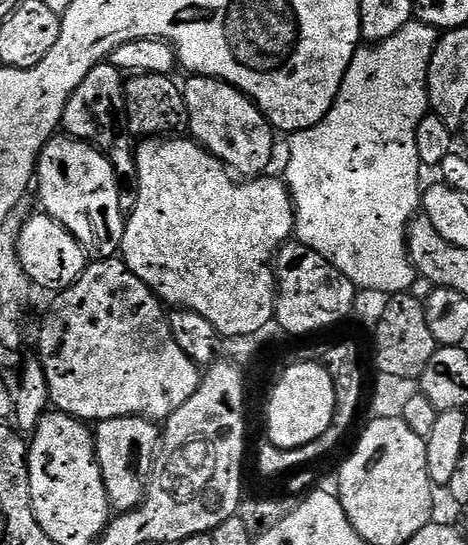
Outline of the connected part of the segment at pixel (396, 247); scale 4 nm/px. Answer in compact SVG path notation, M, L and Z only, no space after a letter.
M411 21L395 33L395 37L387 37L381 43L372 45L362 45L357 49L357 55L351 61L347 73L341 82L339 93L323 121L319 121L311 129L292 132L289 139L289 160L285 163L285 175L283 182L289 189L289 195L293 199L293 225L295 228L296 242L307 245L315 253L319 253L343 277L347 277L353 282L354 287L365 291L378 291L384 297L403 295L414 290L413 282L418 282L417 270L409 260L409 246L407 245L407 233L409 232L409 222L416 219L423 207L423 182L421 174L423 168L419 161L419 148L415 145L415 129L419 129L419 121L430 114L429 98L427 97L427 69L431 61L431 53L435 53L435 45L439 38L438 28L429 26L428 23Z

